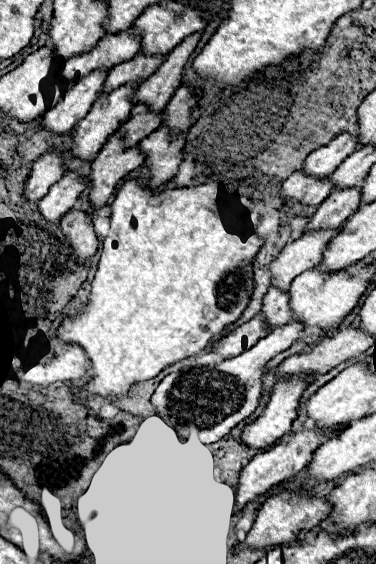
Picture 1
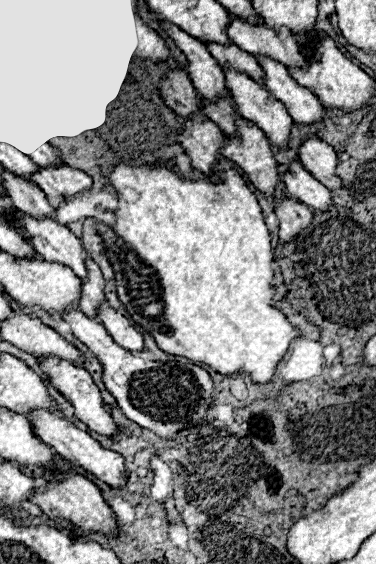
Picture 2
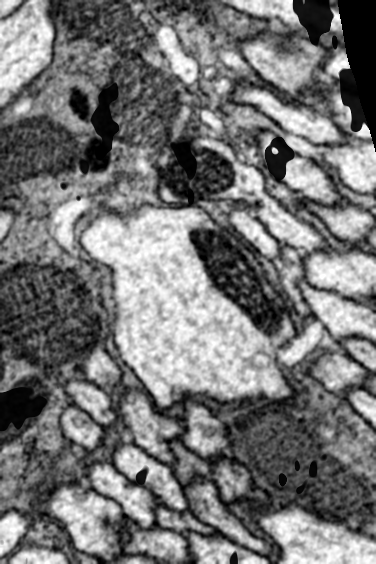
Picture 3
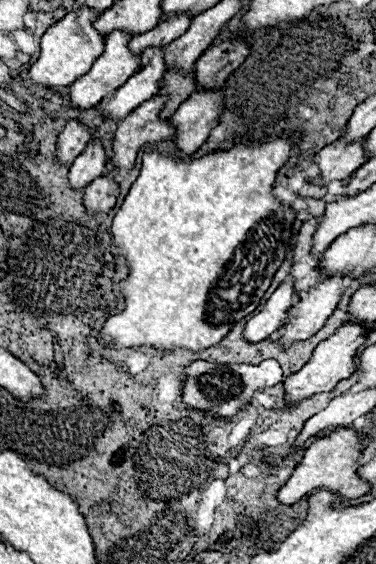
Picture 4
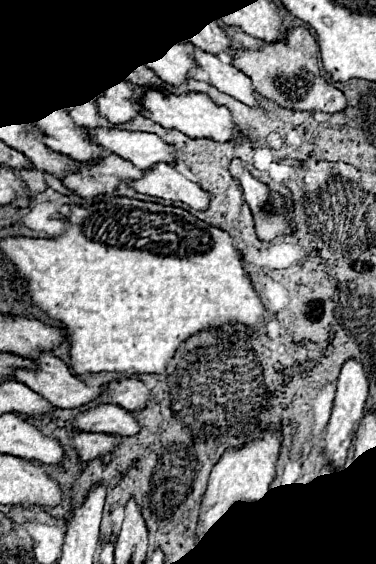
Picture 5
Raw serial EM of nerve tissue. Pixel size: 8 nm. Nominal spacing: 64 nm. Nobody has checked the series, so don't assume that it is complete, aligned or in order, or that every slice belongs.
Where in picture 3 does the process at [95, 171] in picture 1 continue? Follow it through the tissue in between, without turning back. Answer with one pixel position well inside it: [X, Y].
[152, 430]

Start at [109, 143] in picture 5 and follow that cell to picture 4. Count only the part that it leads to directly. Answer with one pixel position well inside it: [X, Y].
[307, 318]

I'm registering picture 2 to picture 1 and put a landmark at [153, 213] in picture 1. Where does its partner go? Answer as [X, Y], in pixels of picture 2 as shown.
[222, 213]

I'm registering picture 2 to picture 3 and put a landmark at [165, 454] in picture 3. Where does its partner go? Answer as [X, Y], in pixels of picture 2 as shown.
[232, 114]

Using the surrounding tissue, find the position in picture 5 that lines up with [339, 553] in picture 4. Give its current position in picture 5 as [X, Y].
[374, 34]

